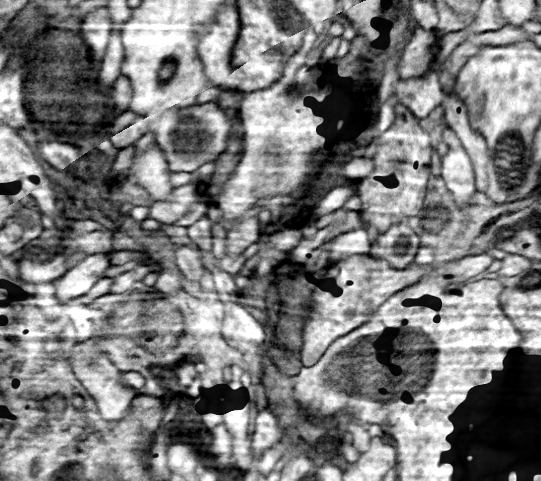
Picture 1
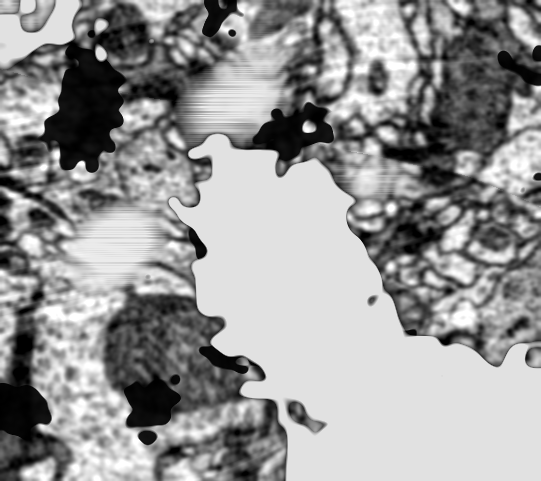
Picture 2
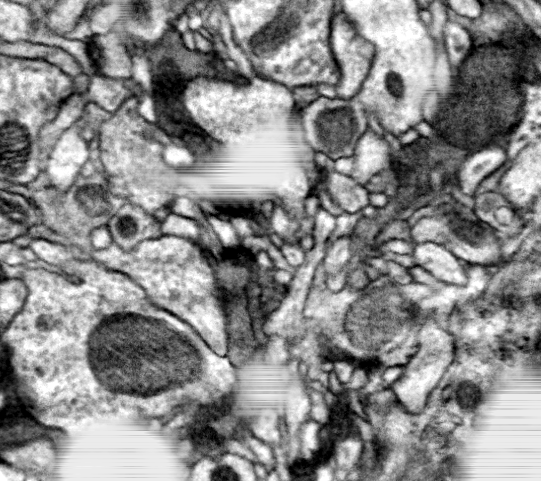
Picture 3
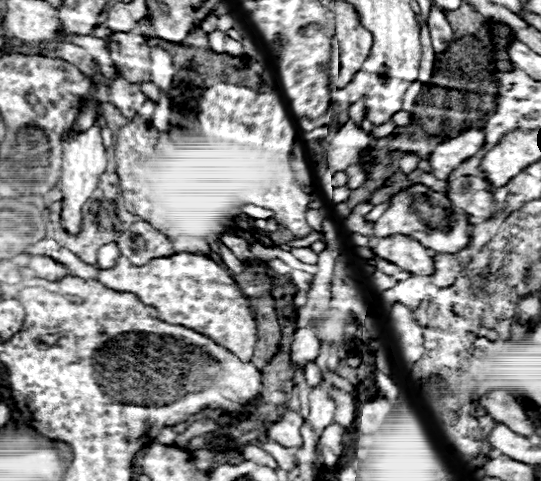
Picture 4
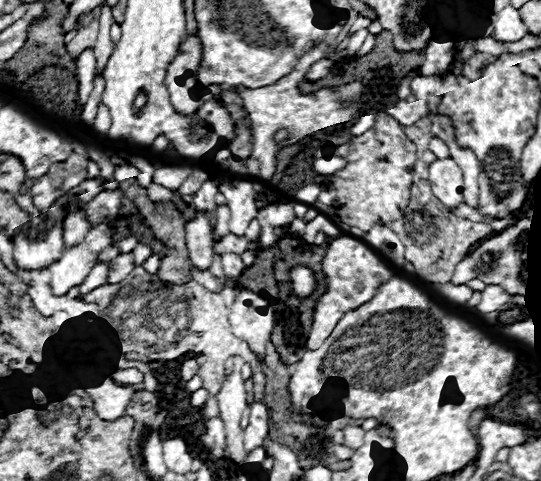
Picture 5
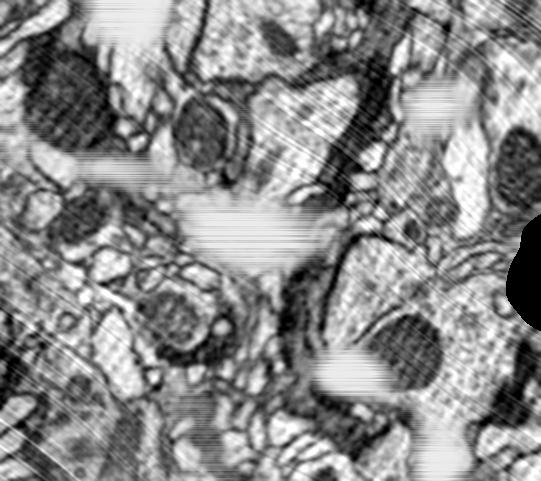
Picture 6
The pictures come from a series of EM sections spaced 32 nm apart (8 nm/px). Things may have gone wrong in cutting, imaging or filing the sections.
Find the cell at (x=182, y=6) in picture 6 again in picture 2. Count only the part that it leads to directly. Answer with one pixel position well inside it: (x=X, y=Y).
(x=331, y=79)

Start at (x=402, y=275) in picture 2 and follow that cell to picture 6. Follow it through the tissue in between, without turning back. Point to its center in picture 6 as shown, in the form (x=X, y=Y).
(x=156, y=275)

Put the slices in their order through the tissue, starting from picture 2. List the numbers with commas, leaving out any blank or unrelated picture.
2, 5, 1, 3, 4, 6

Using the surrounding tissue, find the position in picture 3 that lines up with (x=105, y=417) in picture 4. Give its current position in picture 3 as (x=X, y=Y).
(x=99, y=404)

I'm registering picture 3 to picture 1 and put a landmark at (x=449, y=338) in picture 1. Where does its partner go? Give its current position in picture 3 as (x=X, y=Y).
(x=75, y=332)

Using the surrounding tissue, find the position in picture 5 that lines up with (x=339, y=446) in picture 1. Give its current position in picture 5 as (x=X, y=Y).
(x=329, y=444)

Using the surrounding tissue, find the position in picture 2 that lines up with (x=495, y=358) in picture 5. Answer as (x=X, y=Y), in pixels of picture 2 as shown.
(x=47, y=371)

